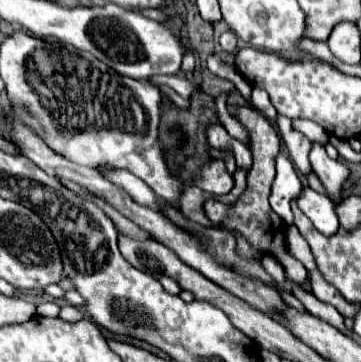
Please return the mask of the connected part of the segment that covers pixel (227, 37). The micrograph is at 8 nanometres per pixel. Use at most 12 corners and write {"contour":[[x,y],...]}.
{"contour":[[230,30],[220,36],[219,43],[225,51],[234,53],[237,36]]}

